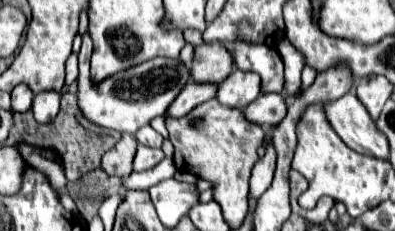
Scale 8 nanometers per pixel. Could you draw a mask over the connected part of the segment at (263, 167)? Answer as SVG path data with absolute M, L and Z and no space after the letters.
M269 141L267 147L265 147L265 155L259 157L259 161L253 167L253 175L251 175L251 195L255 199L261 193L265 193L265 189L271 185L273 169L275 169L275 159L277 159L277 151L275 151L273 143Z

